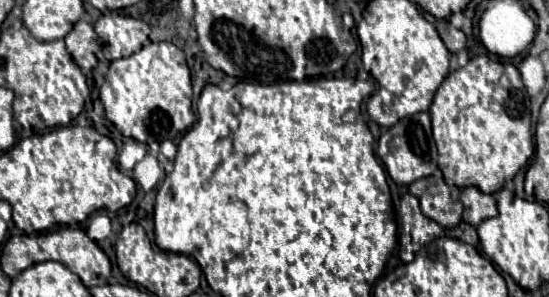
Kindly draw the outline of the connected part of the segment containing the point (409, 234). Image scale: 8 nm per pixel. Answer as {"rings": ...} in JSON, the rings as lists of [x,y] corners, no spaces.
{"rings":[[[405,194],[397,213],[400,226],[400,259],[403,263],[414,260],[415,254],[425,244],[437,239],[444,229],[423,215],[417,197]]]}

